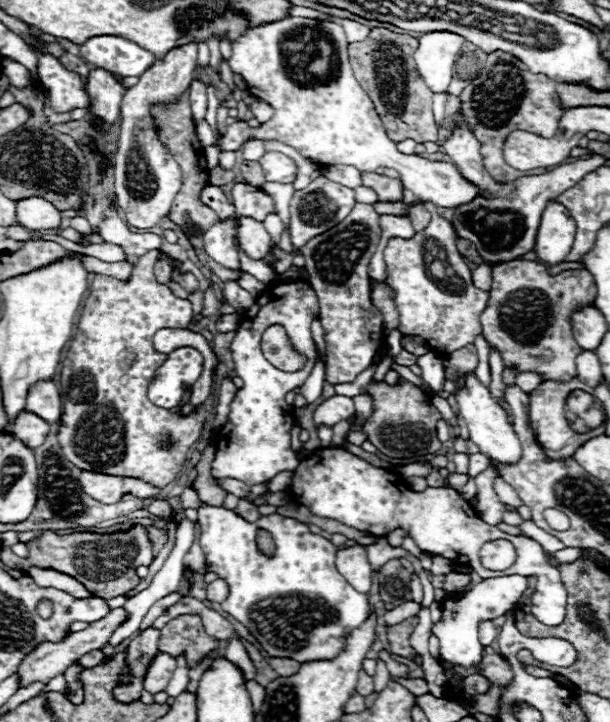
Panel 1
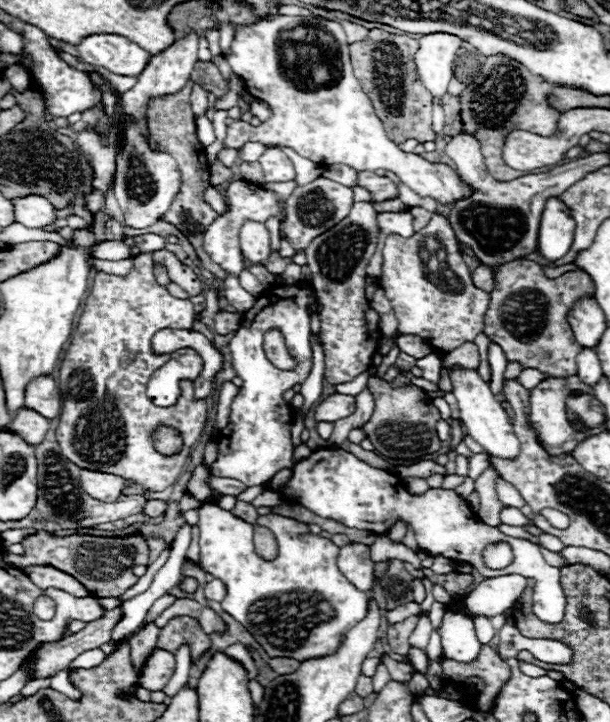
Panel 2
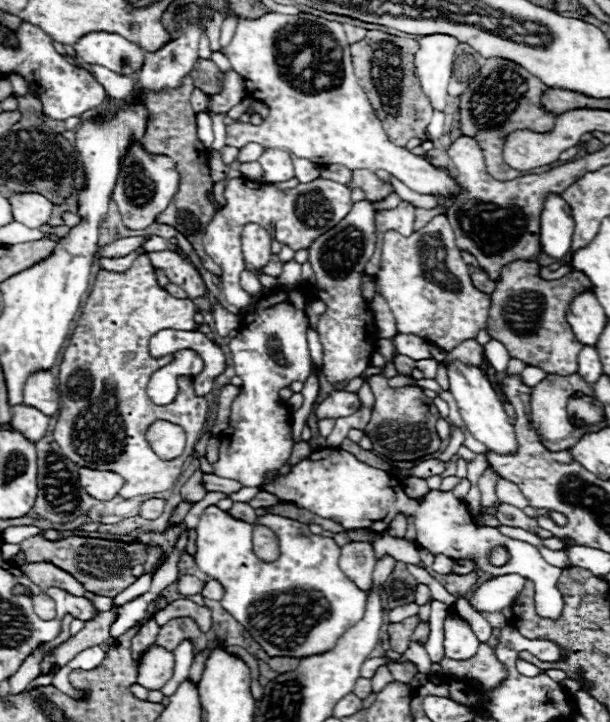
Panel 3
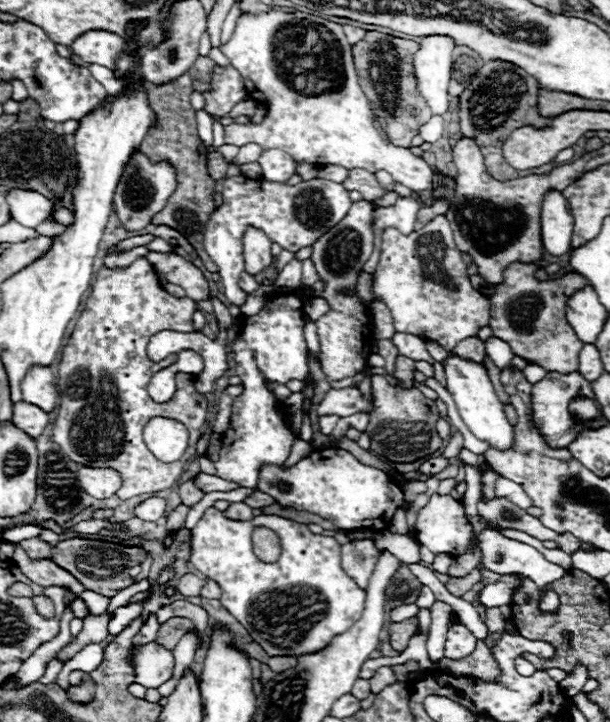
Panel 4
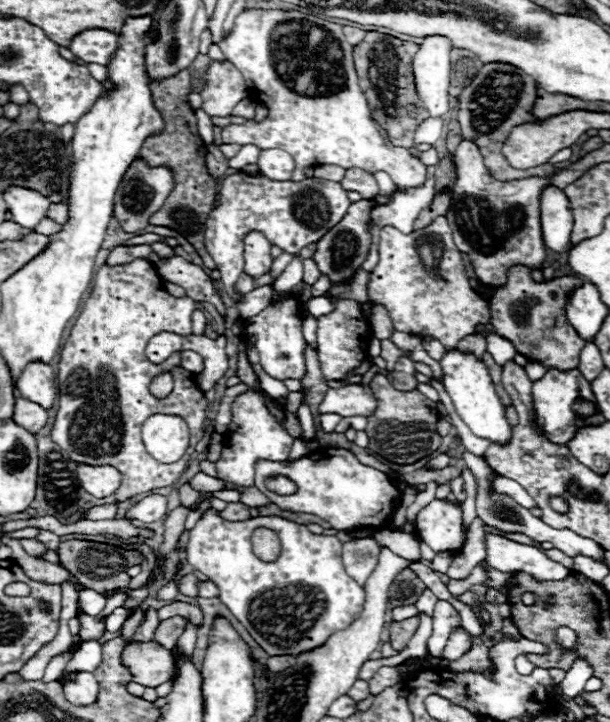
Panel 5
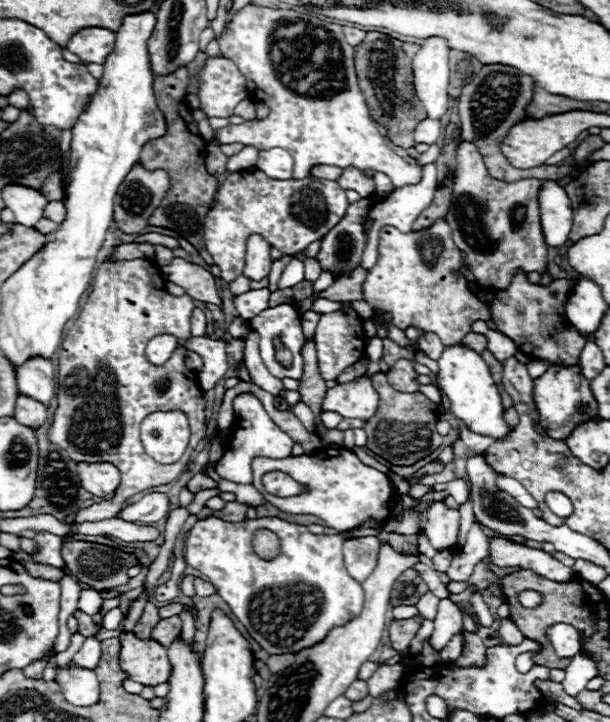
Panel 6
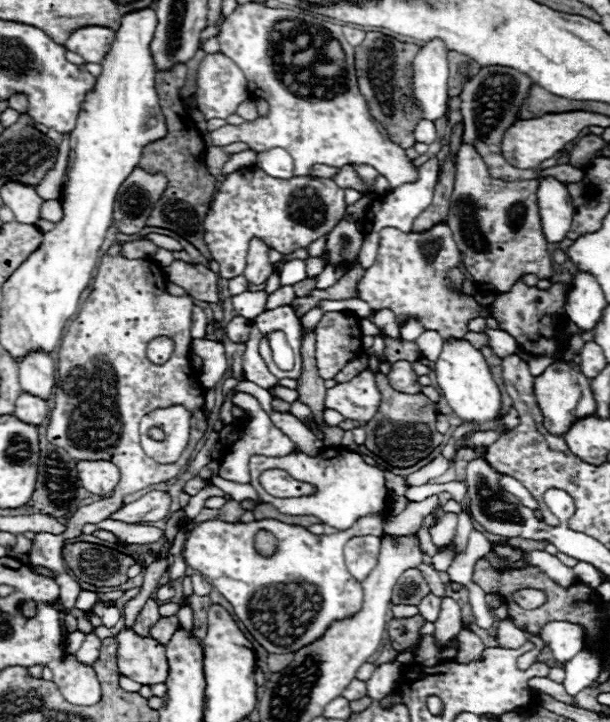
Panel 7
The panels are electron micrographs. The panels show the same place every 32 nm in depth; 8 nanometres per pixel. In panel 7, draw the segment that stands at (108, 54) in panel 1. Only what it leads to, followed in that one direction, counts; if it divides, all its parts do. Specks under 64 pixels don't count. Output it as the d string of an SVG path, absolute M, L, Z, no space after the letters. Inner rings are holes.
M86 26L74 30L64 46L66 50L80 54L86 62L100 64L102 58L108 54L112 42L114 42L114 30L106 26Z

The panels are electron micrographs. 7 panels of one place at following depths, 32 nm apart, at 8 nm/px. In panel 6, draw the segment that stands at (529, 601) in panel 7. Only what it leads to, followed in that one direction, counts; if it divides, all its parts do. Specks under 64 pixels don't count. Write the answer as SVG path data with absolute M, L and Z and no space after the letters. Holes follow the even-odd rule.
M524 590L524 592L518 594L518 602L524 608L536 608L538 604L542 604L542 594L534 592L534 590Z

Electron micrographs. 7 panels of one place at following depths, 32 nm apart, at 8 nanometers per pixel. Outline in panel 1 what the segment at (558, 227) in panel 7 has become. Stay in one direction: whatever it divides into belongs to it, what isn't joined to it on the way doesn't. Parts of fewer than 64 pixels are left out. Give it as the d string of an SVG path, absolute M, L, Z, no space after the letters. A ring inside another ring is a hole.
M550 200L542 212L542 222L536 234L534 252L546 264L552 266L558 264L568 256L574 244L574 232L576 232L576 224L568 216L568 210L560 202Z

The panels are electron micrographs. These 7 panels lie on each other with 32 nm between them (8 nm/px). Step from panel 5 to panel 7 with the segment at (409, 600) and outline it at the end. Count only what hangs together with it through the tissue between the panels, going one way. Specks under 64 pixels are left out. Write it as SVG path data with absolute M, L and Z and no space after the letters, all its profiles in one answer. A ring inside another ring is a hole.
M410 568L402 574L398 584L394 586L392 604L414 604L418 606L424 596L430 594L428 582L422 578L418 568Z

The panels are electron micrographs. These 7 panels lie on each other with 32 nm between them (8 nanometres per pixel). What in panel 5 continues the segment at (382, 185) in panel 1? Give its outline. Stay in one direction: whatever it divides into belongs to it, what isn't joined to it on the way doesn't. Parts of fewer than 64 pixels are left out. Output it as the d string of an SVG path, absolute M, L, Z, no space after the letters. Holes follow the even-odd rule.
M348 168L344 178L340 180L340 186L344 190L356 190L364 200L374 200L378 196L378 184L370 172Z

